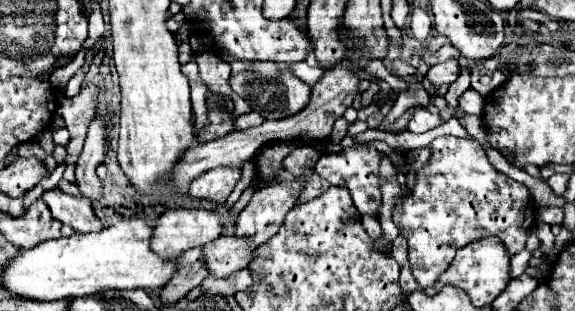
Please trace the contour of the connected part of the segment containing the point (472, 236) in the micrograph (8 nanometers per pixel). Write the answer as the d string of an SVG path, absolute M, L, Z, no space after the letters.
M437 137L431 143L431 161L427 167L419 169L417 173L417 185L409 197L401 199L401 209L395 209L393 219L401 227L401 235L409 241L409 263L413 269L413 275L417 283L425 289L431 287L441 271L449 267L453 261L457 249L483 239L483 237L499 237L501 243L505 245L509 255L519 253L525 249L527 237L531 229L537 223L537 213L535 213L535 203L531 199L529 189L523 183L517 183L509 179L507 175L499 173L487 159L485 149L477 139L461 139L461 137Z

